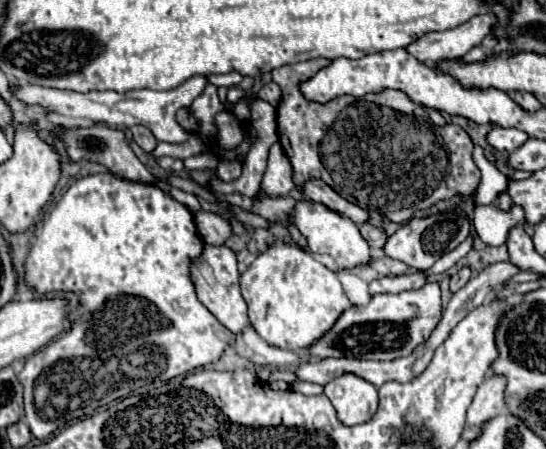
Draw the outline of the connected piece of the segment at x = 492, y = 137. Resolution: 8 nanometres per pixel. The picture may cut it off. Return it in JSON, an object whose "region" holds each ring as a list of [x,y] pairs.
{"region":[[[493,125],[493,129],[487,133],[487,143],[489,147],[497,149],[497,151],[515,151],[517,147],[521,147],[525,141],[527,141],[527,133],[511,127],[511,129],[505,129],[505,127],[499,127],[499,125]]]}

